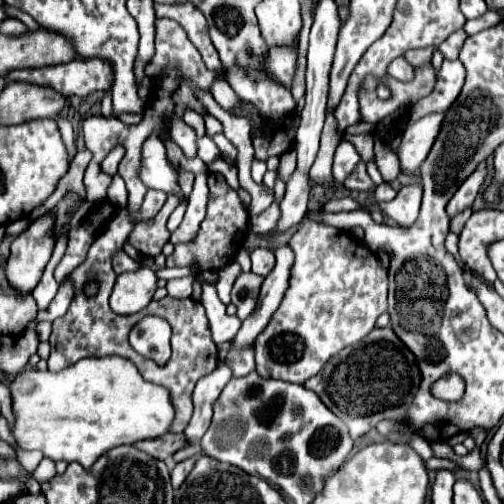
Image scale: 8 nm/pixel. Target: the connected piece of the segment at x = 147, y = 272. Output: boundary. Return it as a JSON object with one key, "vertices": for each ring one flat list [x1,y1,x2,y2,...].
{"vertices":[[141,266,137,272,125,272,117,276,111,294,111,310,119,316,129,316,143,310,157,290,157,274,149,266]]}

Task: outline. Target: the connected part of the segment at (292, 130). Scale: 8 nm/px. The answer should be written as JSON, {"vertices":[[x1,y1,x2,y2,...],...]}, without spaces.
{"vertices":[[239,98,239,102,241,102,241,106,233,108,231,114,241,116,251,122,252,143,256,159,266,161,271,156,280,156,291,146,293,148,294,138,299,127,297,114,285,114,279,120,269,120,255,106,249,106,249,102,243,102,241,98]]}

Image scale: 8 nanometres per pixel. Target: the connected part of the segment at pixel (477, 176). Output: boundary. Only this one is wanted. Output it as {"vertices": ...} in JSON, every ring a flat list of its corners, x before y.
{"vertices":[[481,162,481,166,477,166,477,170,457,188,457,192,455,192,453,198,449,200,449,204,447,204,447,214,449,214,449,216,455,216,455,214,459,214,465,206,473,204,473,200,475,200,479,188,481,188,481,184,485,182,485,178,487,178,487,162]]}

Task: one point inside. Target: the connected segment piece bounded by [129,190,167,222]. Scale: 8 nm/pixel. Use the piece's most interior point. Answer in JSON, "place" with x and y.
{"place":[153,200]}

